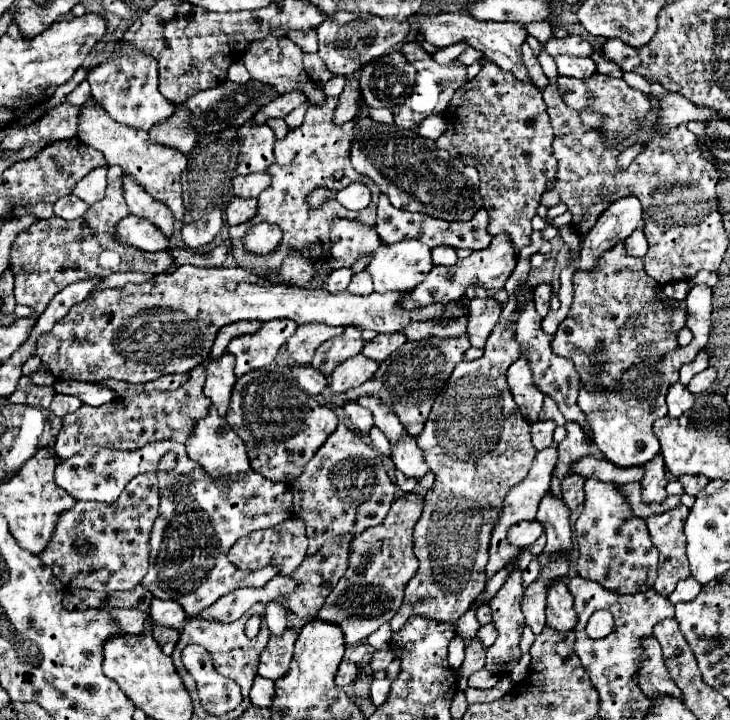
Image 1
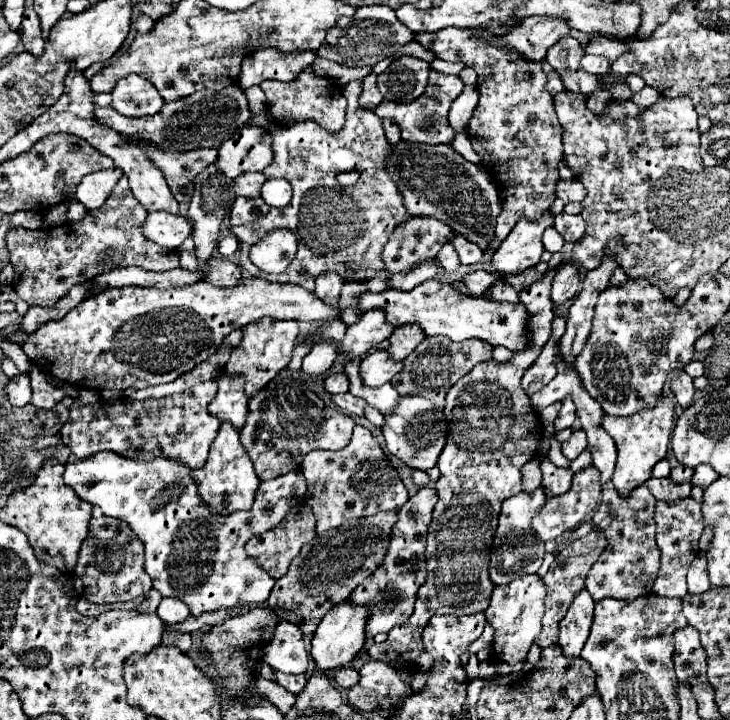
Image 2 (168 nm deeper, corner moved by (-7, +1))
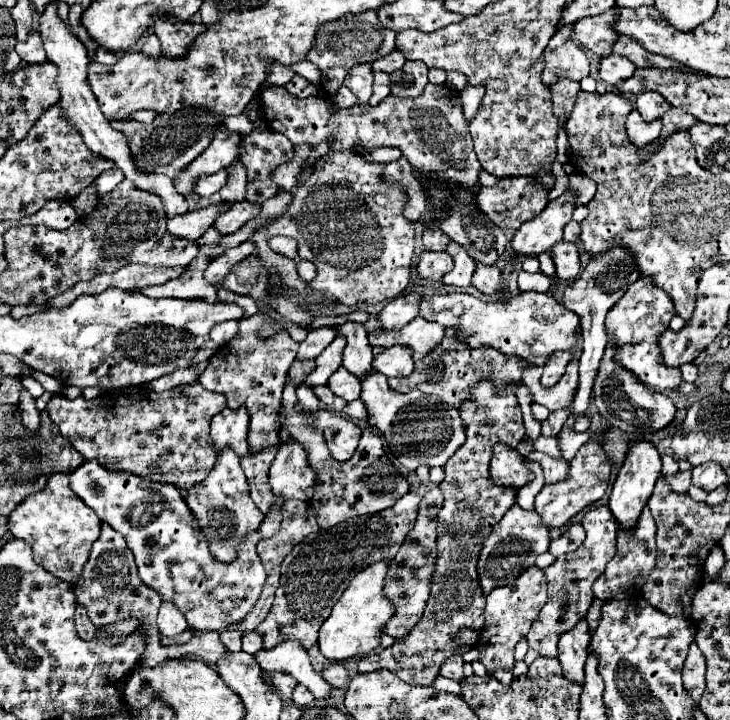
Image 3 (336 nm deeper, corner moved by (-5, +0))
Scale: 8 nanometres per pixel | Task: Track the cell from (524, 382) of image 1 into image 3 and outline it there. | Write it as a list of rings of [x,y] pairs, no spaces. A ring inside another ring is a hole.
[[[553,352],[553,356],[549,356],[549,360],[543,366],[543,376],[541,376],[541,384],[545,388],[557,384],[557,380],[561,378],[561,372],[565,372],[565,364],[569,362],[571,352]]]

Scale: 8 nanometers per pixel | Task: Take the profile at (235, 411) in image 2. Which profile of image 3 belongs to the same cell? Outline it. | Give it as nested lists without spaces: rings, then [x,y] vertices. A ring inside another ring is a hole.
[[[245,406],[239,408],[225,408],[211,420],[211,438],[215,444],[215,450],[221,450],[225,444],[229,444],[239,456],[249,448],[247,444],[249,434],[249,414]]]

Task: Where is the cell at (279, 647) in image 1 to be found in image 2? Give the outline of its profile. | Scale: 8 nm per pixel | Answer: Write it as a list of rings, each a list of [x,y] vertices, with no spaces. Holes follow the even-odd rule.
[[[275,673],[279,685],[283,685],[287,691],[291,691],[293,695],[297,695],[299,691],[303,691],[307,679],[305,675],[285,675],[285,673]]]

